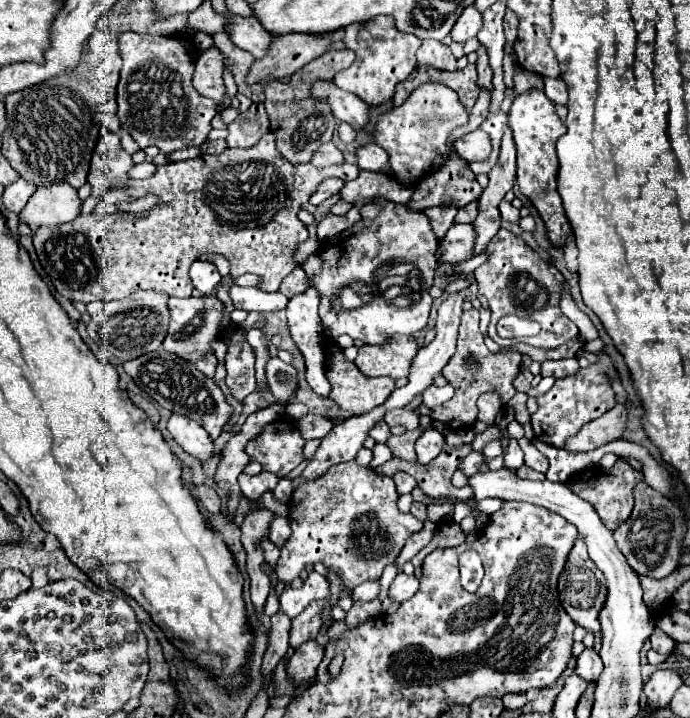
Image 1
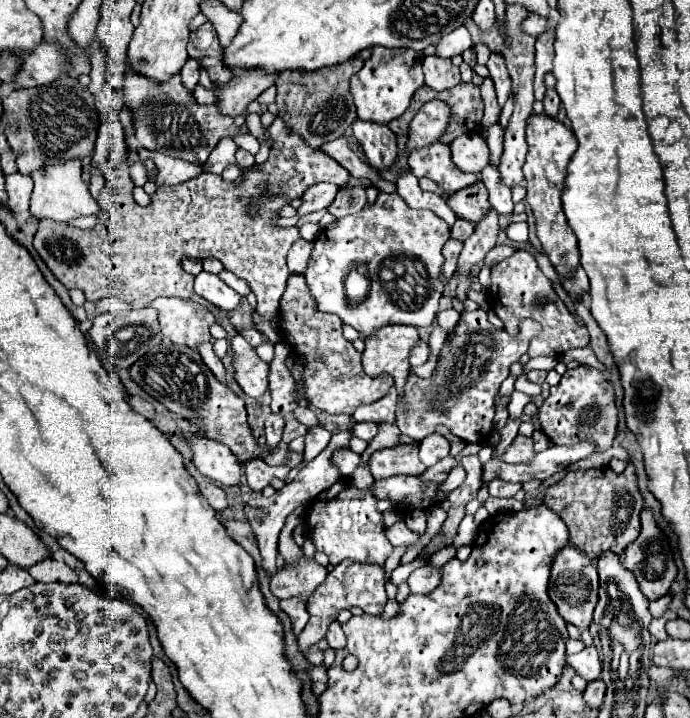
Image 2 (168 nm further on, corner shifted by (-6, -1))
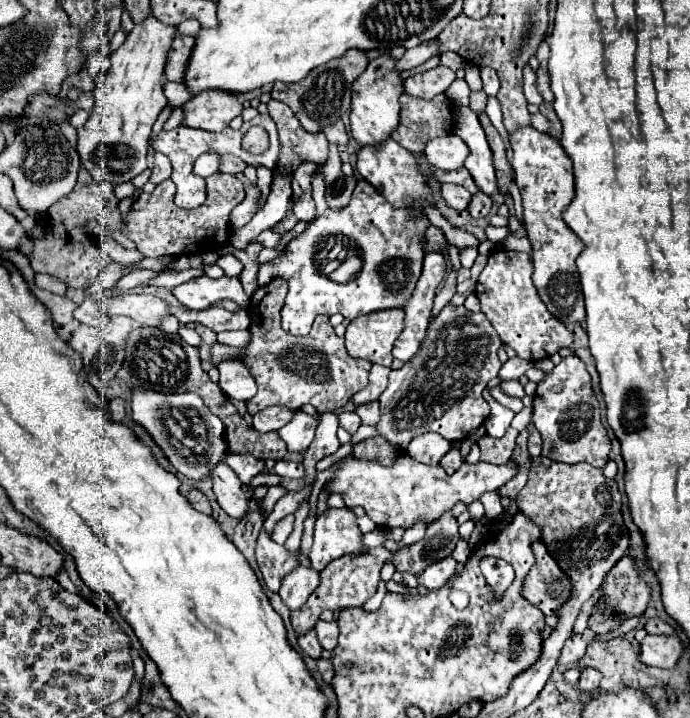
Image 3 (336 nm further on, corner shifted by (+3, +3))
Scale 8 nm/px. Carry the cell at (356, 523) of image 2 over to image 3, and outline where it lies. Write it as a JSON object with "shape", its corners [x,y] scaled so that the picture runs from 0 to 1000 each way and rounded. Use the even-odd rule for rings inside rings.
{"shape":[[[478,708],[461,719],[455,735],[455,758],[446,769],[449,788],[470,794],[481,780],[522,766],[525,744],[516,730],[516,719],[507,708]]]}

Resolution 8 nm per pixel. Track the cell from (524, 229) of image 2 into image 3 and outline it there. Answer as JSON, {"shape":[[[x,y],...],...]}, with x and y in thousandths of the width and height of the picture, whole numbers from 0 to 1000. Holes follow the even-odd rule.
{"shape":[[[707,315],[707,318],[704,318],[704,331],[707,331],[710,337],[716,337],[716,340],[728,337],[736,326],[739,326],[739,318],[736,318],[736,315],[730,315],[730,318],[716,318],[716,315]]]}

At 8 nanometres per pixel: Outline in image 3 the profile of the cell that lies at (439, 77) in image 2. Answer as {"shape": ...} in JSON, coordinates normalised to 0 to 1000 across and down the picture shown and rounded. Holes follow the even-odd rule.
{"shape":[[[635,92],[635,95],[626,95],[620,100],[591,109],[586,117],[586,125],[594,134],[612,136],[612,139],[626,139],[629,134],[643,131],[658,111],[661,111],[661,100],[655,100],[652,95]]]}

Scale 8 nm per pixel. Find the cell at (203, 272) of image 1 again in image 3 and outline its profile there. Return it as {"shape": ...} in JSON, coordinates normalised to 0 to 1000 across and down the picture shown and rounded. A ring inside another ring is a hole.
{"shape":[[[293,384],[249,401],[249,409],[275,432],[299,432],[319,418],[336,418],[354,428],[362,418],[346,389],[330,384],[322,384],[316,390]]]}

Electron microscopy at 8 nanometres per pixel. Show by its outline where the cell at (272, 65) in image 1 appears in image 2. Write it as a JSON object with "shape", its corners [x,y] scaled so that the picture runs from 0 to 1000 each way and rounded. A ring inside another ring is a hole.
{"shape":[[[355,97],[335,109],[332,117],[317,123],[317,148],[323,159],[346,162],[355,148],[370,139],[381,125],[399,117],[404,103],[387,103],[387,97]]]}

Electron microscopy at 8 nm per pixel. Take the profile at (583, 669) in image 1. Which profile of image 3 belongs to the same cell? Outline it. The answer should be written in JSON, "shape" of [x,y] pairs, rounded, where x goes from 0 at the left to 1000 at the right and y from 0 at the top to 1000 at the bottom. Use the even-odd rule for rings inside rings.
{"shape":[[[829,883],[829,886],[820,891],[820,897],[817,897],[814,908],[812,908],[809,925],[832,928],[832,925],[846,914],[846,908],[849,908],[849,894],[843,891],[841,883]]]}

